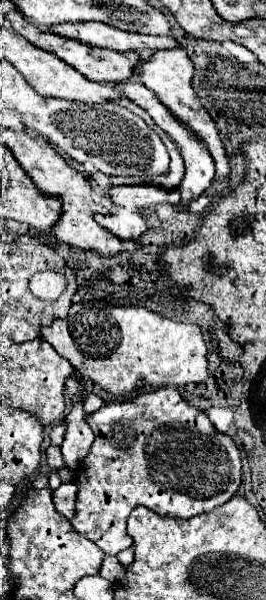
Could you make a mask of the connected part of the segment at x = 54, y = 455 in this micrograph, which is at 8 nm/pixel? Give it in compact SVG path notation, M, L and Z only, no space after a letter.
M51 445L51 447L47 449L47 465L49 465L51 469L57 469L57 471L68 469L65 461L63 461L63 455L61 455L59 447L53 447L53 445Z

